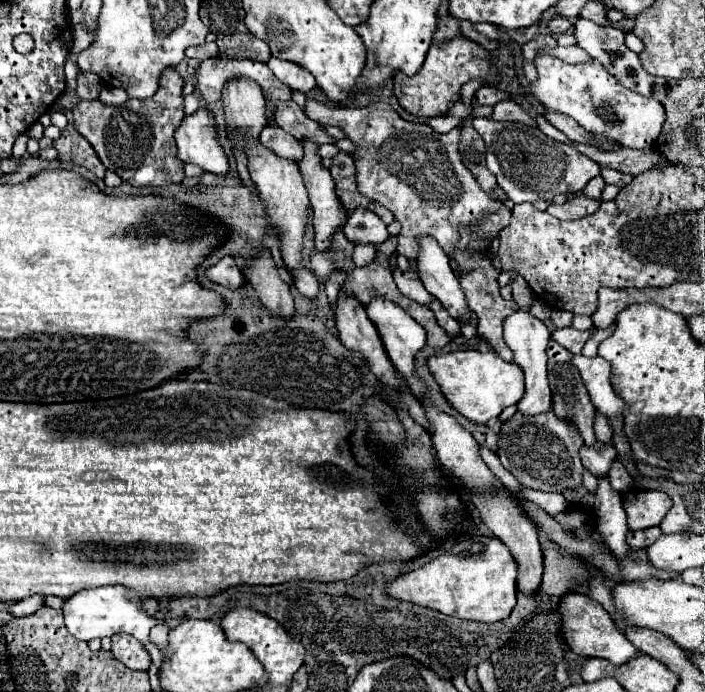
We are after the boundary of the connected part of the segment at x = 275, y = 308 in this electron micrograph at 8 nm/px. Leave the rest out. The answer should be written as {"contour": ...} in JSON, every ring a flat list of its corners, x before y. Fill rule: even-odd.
{"contour":[[265,253,261,261,253,261,253,269,249,269,249,273,245,275,251,287,257,291,263,305,271,309,271,313,287,317,295,311,289,285,279,277,279,271,273,263,271,253]]}

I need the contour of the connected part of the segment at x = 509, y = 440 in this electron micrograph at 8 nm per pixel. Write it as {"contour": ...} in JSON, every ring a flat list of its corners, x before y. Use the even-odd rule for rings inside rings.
{"contour":[[551,409,533,417,517,411,509,421,501,425,497,457,523,487,539,491,565,491,565,487,579,487,583,481,583,465,579,459,581,445,583,439,577,431,577,425,555,417]]}

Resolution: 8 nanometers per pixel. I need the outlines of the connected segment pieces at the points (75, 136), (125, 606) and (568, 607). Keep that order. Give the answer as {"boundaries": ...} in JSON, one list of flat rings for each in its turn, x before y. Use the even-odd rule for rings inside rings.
{"boundaries":[[[71,123,61,131,61,137,57,141,53,141,53,147,59,151,61,161,71,161,71,163,83,165,89,171,93,171,97,177,103,179,105,167,101,165,99,157,95,155,93,147,89,145,89,141,85,137,81,137]],[[97,587,97,589,83,589,81,593,75,593,73,597,65,599,63,615,65,615,65,627,69,633,81,641,91,641,95,637,111,637,115,633,129,633,135,639,143,641,149,649,151,659,155,666,161,671,162,655,159,649,149,641,149,631,155,627,155,619,149,617,143,611,143,603,137,597,129,597,133,591,125,587]],[[567,593,559,603,559,613,561,613,563,639,573,653,583,657,607,659,613,665,621,665,639,653,637,649,633,649,633,643,615,627,609,613,601,605,597,605,597,601,593,601,591,597,581,593]]]}

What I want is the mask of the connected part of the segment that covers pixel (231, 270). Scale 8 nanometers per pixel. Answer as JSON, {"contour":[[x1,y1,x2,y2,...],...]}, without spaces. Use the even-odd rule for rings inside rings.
{"contour":[[225,257,225,259,221,259,215,267,207,269,207,277,209,277,211,281,219,283,219,285,229,287,229,289,237,289,237,287,241,287,243,281,245,281,241,269,237,267,235,259,231,259,231,257]]}

